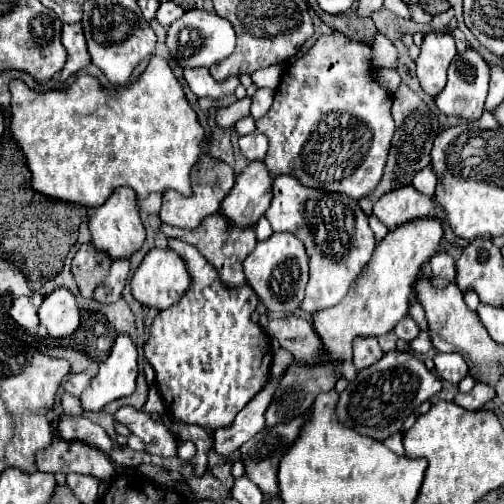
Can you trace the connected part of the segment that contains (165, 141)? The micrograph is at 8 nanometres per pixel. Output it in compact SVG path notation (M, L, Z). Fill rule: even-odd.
M152 56L144 74L124 88L104 88L98 78L84 74L78 76L70 88L48 92L34 92L26 82L12 80L10 92L10 132L26 156L34 190L58 200L94 208L102 206L118 186L134 188L138 200L146 200L152 192L164 194L166 190L176 190L184 196L192 194L190 172L206 152L206 140L198 142L198 136L206 134L182 84L176 80L164 58Z

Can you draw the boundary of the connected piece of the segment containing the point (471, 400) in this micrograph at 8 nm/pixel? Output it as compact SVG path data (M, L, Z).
M476 382L476 386L474 386L470 392L466 392L466 394L458 392L458 394L454 396L454 402L456 402L458 406L466 408L466 410L480 410L488 400L494 398L494 394L496 394L496 392L494 392L494 388L492 388L490 384Z

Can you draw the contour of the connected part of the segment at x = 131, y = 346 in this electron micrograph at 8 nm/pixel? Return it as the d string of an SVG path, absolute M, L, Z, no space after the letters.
M118 334L114 340L114 346L110 350L110 356L100 364L100 372L92 378L90 388L82 394L82 406L84 410L102 410L108 402L130 396L136 388L136 378L138 378L138 350L136 344L132 342L130 334Z

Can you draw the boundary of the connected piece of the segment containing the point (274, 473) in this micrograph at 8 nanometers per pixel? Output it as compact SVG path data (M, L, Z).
M308 412L288 424L278 424L262 430L240 448L246 476L262 490L262 494L278 494L278 462L282 454L286 454L286 450L298 440L298 434L306 426L306 422L310 422Z

